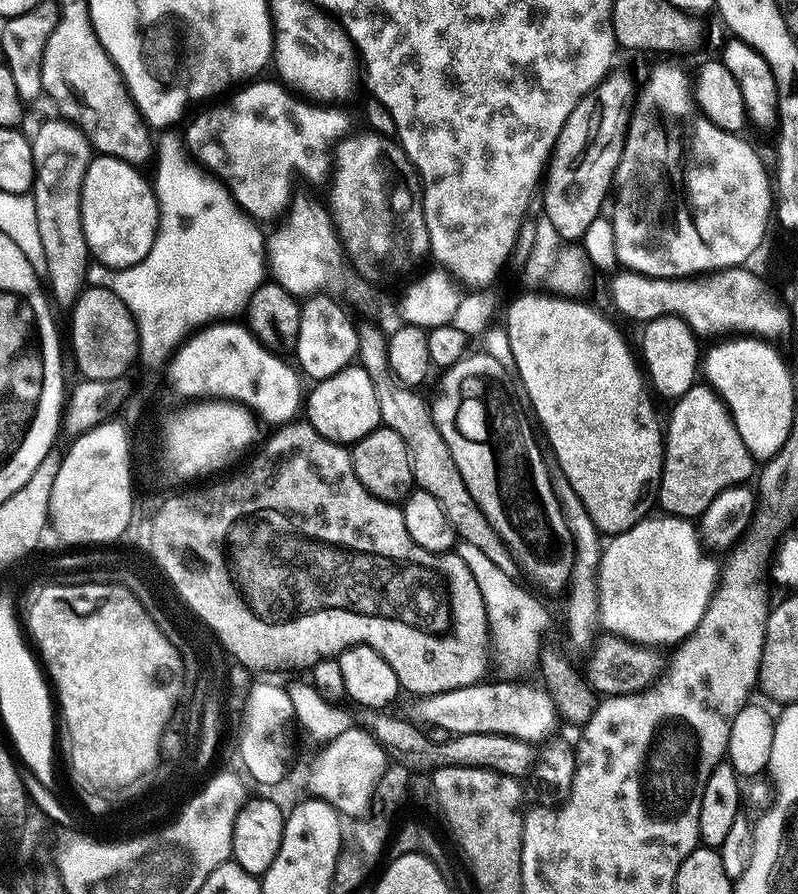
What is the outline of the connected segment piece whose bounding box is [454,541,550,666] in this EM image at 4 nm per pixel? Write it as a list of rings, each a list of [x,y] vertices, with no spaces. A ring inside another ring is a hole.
[[[459,541],[454,548],[457,556],[466,562],[478,590],[482,593],[482,600],[486,603],[487,620],[489,633],[493,636],[493,647],[502,654],[506,662],[513,662],[516,666],[534,664],[538,658],[543,638],[549,622],[550,614],[547,608],[526,589],[522,588],[518,580],[501,569],[482,550],[477,549],[473,544]]]

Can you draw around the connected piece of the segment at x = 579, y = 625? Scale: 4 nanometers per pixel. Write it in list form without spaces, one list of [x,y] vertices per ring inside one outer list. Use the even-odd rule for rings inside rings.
[[[548,450],[544,452],[544,461],[546,462],[546,474],[550,474],[550,486],[554,486],[554,498],[558,498],[562,513],[568,513],[568,528],[572,528],[572,536],[576,536],[577,553],[574,554],[572,576],[568,579],[566,589],[568,609],[564,612],[565,618],[568,619],[568,636],[576,644],[590,643],[589,645],[591,645],[597,639],[596,628],[598,632],[601,627],[598,578],[600,577],[602,534],[594,526],[586,506],[582,506],[582,498],[578,498],[578,494],[574,494],[574,486],[570,486],[566,474],[562,474],[562,470],[558,466],[558,458]]]

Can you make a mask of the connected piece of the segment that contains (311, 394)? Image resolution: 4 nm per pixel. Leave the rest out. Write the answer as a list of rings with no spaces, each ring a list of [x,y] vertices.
[[[349,366],[330,378],[315,381],[307,393],[307,410],[307,423],[312,424],[322,438],[345,446],[358,443],[382,424],[374,382],[370,374],[366,374],[366,370],[359,366]]]

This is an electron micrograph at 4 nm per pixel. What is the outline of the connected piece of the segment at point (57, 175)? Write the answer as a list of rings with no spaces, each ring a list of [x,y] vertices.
[[[63,118],[48,120],[36,136],[31,137],[34,158],[34,182],[30,195],[38,210],[38,234],[46,249],[47,283],[52,283],[50,296],[64,310],[71,309],[86,287],[84,271],[90,265],[86,234],[82,230],[82,182],[94,155],[92,143],[83,130]]]

